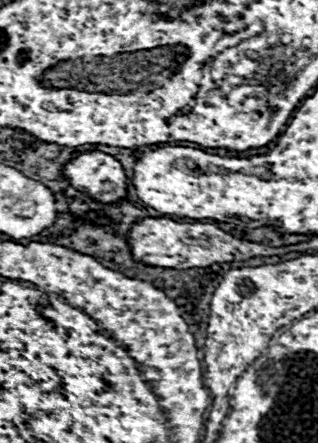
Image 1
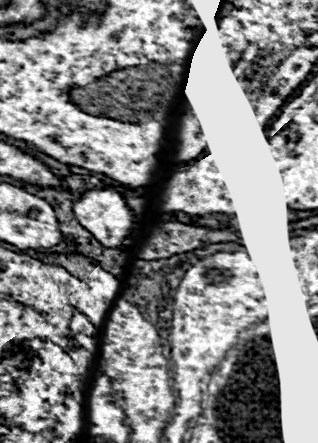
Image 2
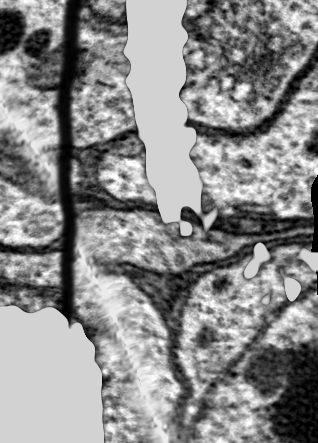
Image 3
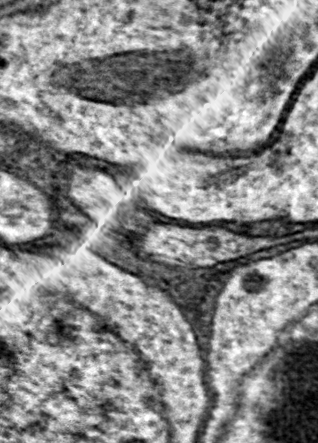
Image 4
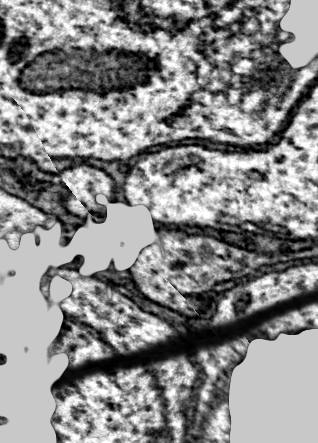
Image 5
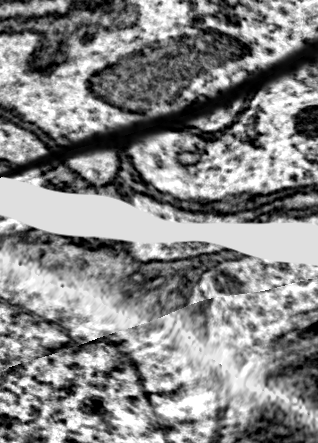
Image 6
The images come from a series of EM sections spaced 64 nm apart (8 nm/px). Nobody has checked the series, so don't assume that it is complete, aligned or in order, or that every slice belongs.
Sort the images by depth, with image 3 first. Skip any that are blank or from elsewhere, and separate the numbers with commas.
3, 5, 1, 4, 2, 6

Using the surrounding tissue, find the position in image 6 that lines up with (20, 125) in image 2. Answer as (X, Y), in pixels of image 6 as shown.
(25, 108)

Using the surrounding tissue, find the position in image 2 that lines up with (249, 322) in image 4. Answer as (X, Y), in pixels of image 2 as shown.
(207, 316)

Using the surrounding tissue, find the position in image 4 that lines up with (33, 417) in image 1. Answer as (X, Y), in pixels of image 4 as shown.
(36, 423)

